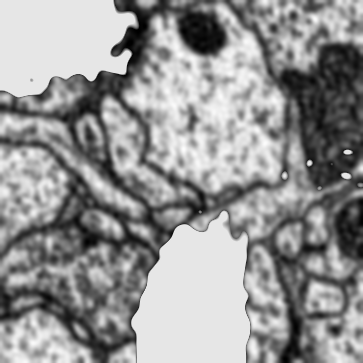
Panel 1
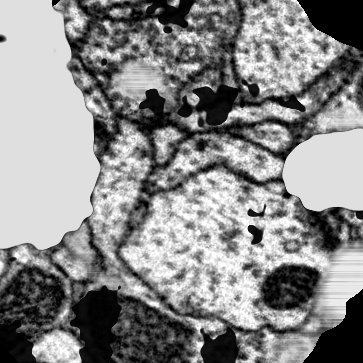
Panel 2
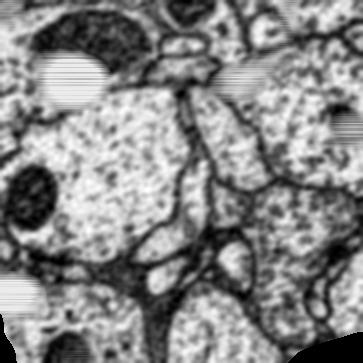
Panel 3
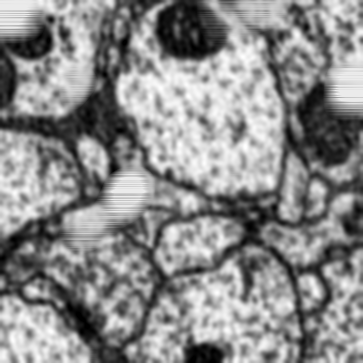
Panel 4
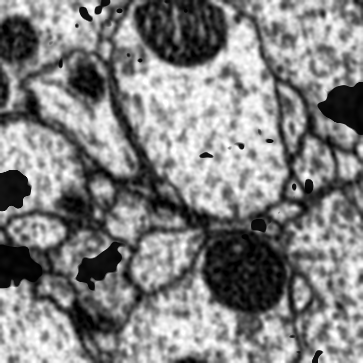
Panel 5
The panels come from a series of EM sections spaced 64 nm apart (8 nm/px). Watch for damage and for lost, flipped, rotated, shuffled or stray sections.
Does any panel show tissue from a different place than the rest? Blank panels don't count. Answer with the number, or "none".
none

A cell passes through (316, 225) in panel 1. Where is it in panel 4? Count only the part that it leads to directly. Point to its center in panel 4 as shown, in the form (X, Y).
(319, 190)

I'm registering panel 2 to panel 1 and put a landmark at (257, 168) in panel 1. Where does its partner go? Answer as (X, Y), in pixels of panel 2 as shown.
(145, 249)

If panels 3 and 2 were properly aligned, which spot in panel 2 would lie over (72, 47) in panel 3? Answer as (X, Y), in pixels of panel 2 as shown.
(152, 352)

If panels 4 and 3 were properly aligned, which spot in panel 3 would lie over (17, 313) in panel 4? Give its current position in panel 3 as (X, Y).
(341, 319)

